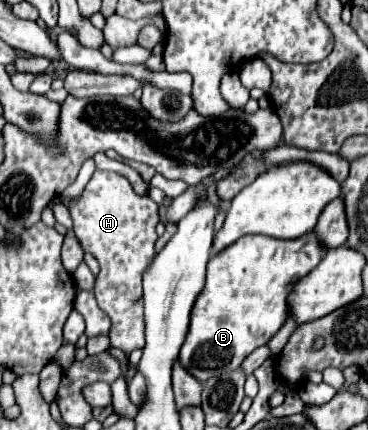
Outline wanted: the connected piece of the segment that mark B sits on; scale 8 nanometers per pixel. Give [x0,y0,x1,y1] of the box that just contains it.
[179,231,327,383]

